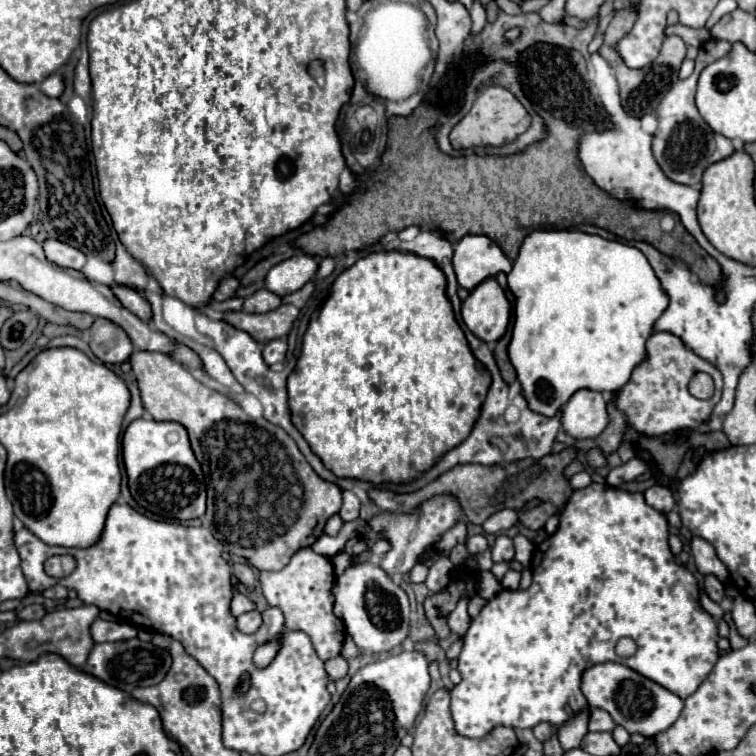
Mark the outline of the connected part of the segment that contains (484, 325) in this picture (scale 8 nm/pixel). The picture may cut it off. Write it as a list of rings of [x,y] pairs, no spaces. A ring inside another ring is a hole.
[[[486,278],[482,284],[478,284],[468,298],[462,302],[462,320],[468,326],[468,330],[487,342],[487,346],[493,352],[496,348],[496,340],[508,332],[508,345],[512,338],[513,326],[513,294],[509,289],[503,289],[496,278]]]

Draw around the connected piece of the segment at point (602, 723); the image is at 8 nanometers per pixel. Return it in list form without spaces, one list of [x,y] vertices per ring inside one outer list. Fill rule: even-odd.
[[[592,708],[590,710],[590,732],[610,732],[616,724],[612,722],[610,714],[606,710],[600,708]]]

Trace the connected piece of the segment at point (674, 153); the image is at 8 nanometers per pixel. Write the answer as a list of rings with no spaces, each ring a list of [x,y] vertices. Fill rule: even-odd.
[[[710,38],[708,42],[704,42],[700,46],[700,54],[696,58],[696,68],[692,72],[690,78],[676,82],[676,86],[672,86],[672,90],[664,96],[664,100],[658,106],[658,130],[654,132],[654,142],[652,142],[652,150],[654,150],[654,158],[660,164],[660,168],[664,170],[664,174],[678,182],[678,184],[688,184],[694,186],[696,182],[700,182],[702,172],[706,170],[706,166],[710,166],[712,162],[718,162],[726,156],[730,156],[734,152],[734,146],[728,138],[724,138],[722,134],[716,134],[700,116],[694,104],[694,94],[696,94],[696,80],[698,74],[704,66],[708,66],[708,62],[714,62],[716,58],[722,58],[724,54],[728,54],[730,50],[730,42],[724,40],[716,40]]]

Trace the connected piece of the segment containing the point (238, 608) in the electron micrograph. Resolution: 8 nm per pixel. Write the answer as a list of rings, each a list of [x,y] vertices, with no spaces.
[[[236,592],[236,594],[234,594],[234,598],[232,598],[232,606],[230,606],[230,610],[232,610],[232,614],[234,614],[234,616],[240,616],[240,614],[244,614],[244,612],[254,610],[254,604],[252,604],[244,594]]]

